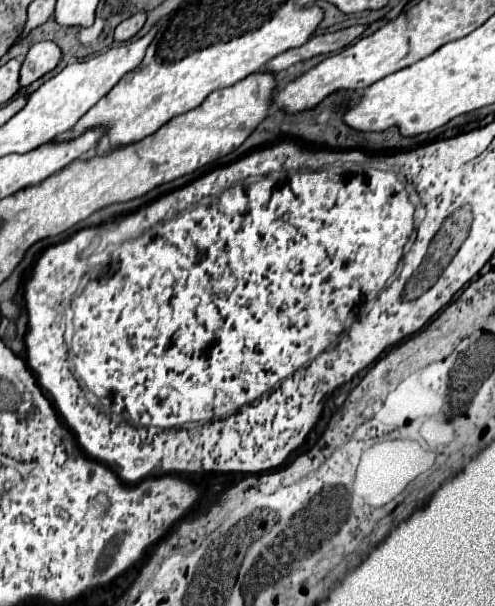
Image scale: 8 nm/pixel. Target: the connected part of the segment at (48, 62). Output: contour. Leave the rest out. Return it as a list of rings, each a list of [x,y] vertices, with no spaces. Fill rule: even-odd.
[[[38,42],[30,48],[22,70],[20,70],[20,84],[26,88],[44,74],[52,72],[58,62],[62,60],[62,52],[54,42]]]

